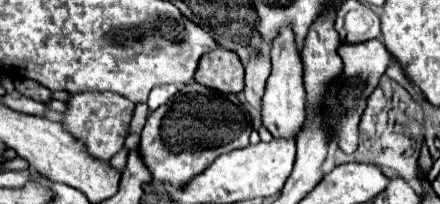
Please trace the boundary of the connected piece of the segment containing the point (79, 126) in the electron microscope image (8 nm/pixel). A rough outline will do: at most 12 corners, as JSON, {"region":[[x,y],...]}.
{"region":[[70,94],[62,126],[92,158],[124,148],[134,104]]}

